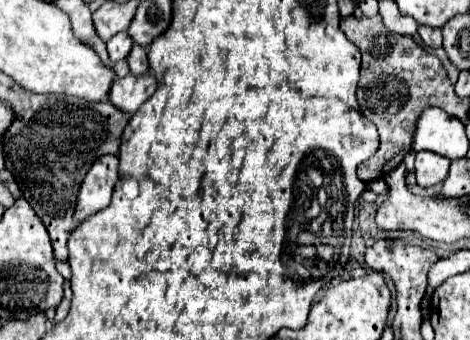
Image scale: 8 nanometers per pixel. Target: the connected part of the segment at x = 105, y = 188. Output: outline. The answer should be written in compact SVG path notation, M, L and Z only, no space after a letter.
M102 156L88 170L76 204L76 220L84 222L98 210L106 208L112 198L112 190L118 182L118 158Z

